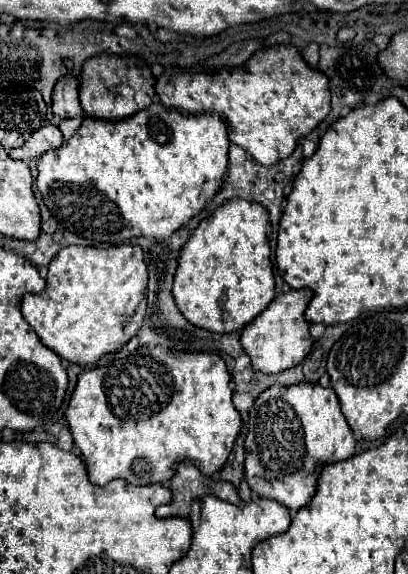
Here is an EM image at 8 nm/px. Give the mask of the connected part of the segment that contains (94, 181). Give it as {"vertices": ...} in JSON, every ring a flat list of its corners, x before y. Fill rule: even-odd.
{"vertices":[[152,103,124,121,84,117,82,127,70,141,52,153,44,153,38,163,36,185,52,217,70,233,88,239,94,247,120,245,140,235,166,239,202,211,206,201,220,191,228,171,228,147,228,127,216,113,190,115]]}

